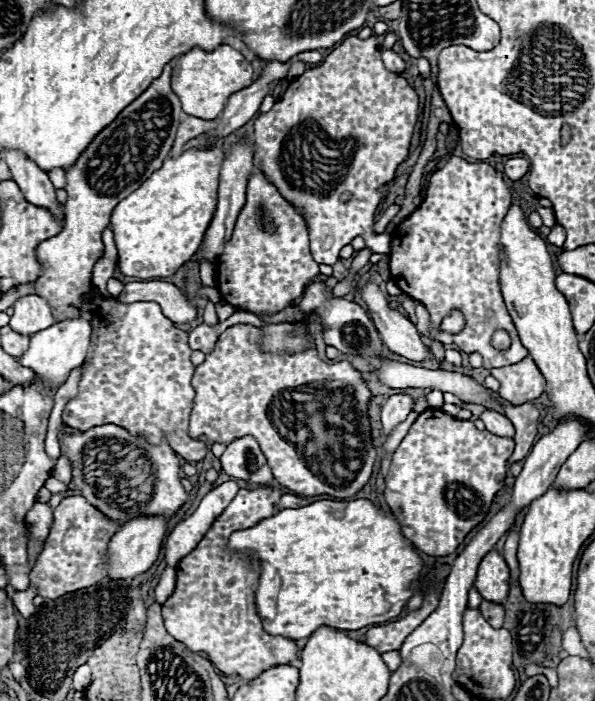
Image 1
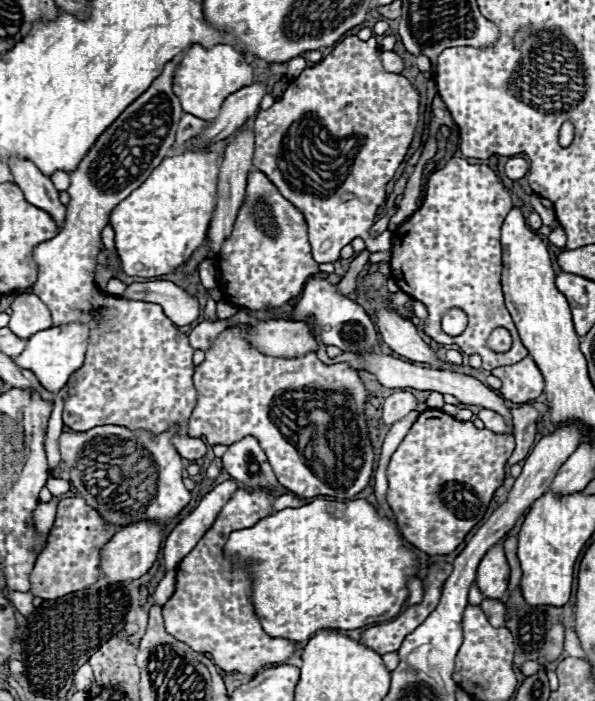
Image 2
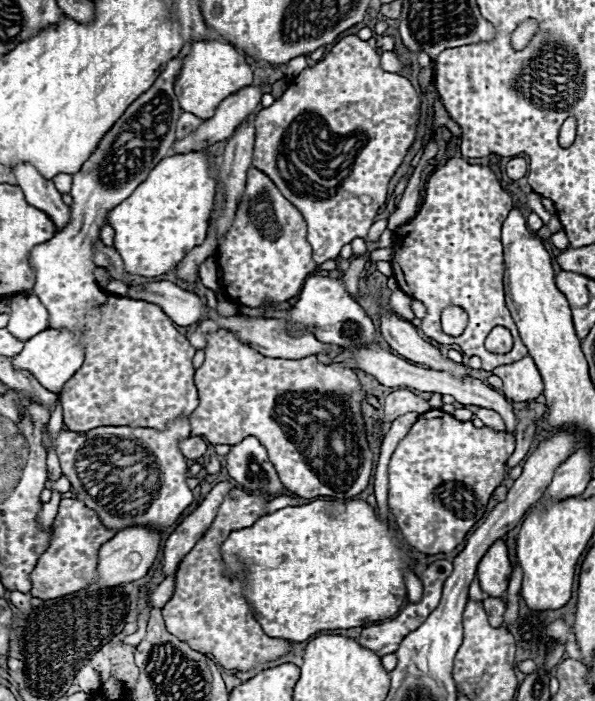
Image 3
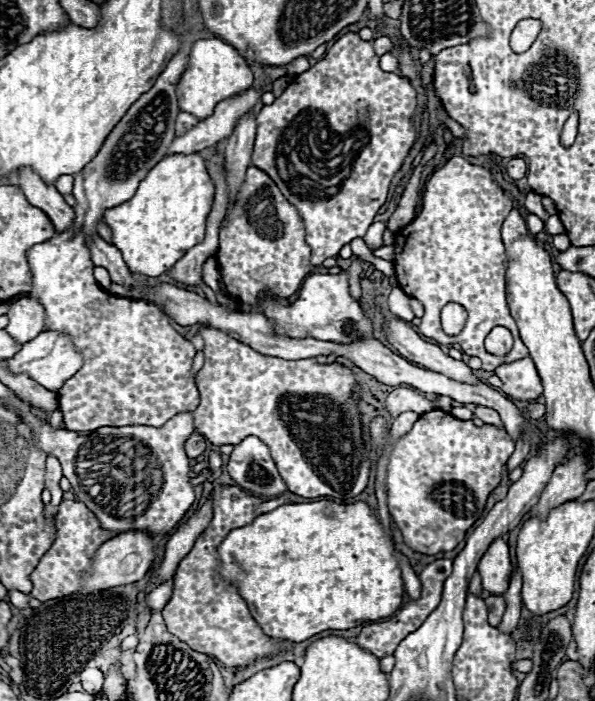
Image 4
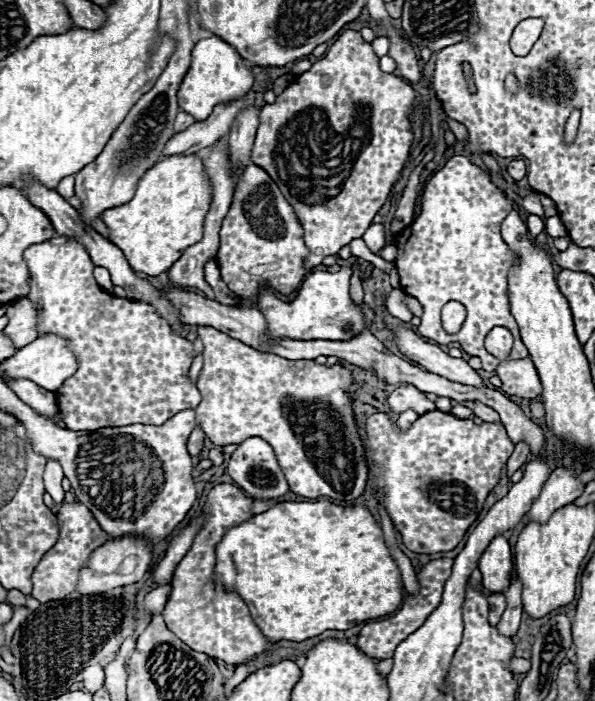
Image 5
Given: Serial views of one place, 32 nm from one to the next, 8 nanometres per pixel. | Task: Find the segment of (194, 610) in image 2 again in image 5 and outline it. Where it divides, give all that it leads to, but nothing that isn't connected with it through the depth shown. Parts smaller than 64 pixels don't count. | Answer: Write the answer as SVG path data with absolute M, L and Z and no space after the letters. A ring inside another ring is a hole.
M216 484L206 498L204 524L194 536L194 544L188 554L178 562L172 576L172 592L168 596L166 608L162 612L166 626L190 648L196 652L208 654L210 658L220 658L230 666L244 664L246 660L270 650L274 644L268 642L256 624L252 622L246 604L234 592L226 592L220 586L214 586L210 576L216 564L216 544L222 540L226 528L240 524L242 520L250 520L250 504L254 498L246 496L240 488L232 484Z

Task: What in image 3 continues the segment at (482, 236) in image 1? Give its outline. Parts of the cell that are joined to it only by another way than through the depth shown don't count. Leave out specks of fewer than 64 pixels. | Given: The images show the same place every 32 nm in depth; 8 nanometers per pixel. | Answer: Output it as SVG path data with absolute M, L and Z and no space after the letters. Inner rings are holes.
M450 158L440 170L436 170L430 180L426 182L426 194L422 200L420 212L404 226L394 232L394 258L392 268L398 280L398 288L404 290L408 296L420 300L426 306L426 316L422 318L420 332L438 344L458 344L466 356L480 356L482 370L494 370L502 364L512 364L528 354L526 346L522 344L516 324L506 308L504 302L504 248L500 242L500 226L506 220L508 212L514 208L510 194L498 184L494 172L488 166L468 164L464 158ZM458 304L468 312L468 326L464 332L454 338L442 332L440 328L440 314L446 306ZM494 326L504 326L514 336L514 348L508 354L492 354L484 348L484 340Z

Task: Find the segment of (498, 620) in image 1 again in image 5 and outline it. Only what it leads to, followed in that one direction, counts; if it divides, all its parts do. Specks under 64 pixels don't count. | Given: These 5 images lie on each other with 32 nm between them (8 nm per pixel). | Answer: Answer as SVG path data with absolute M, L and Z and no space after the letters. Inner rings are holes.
M502 592L492 594L488 600L490 600L490 616L488 616L488 620L490 620L492 626L496 626L498 620L500 620L500 616L502 616L502 612L506 610L506 600L504 600Z

